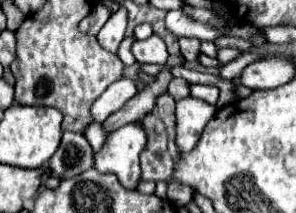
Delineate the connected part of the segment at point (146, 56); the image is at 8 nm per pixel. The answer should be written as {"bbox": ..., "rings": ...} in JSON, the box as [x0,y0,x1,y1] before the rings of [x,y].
{"bbox":[131,35,169,65],"rings":[[[151,35],[145,41],[135,41],[131,51],[133,51],[133,55],[135,55],[135,59],[139,63],[159,63],[159,65],[165,65],[167,59],[169,59],[165,43],[163,43],[163,39],[159,35]]]}

